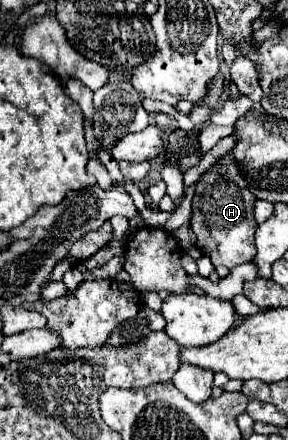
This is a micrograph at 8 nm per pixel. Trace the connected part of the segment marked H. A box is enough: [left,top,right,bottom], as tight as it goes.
[190,152,258,266]

